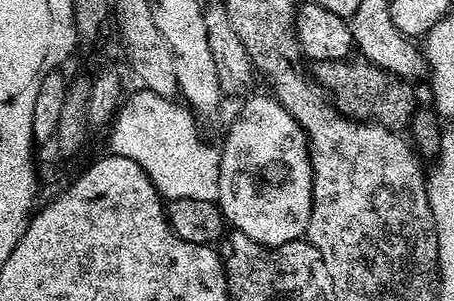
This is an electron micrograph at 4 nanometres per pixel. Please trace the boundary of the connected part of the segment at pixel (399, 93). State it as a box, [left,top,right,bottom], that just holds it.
[312,59,417,131]

